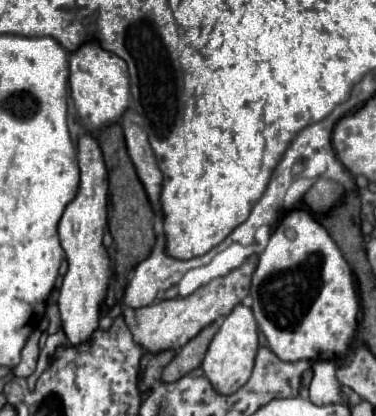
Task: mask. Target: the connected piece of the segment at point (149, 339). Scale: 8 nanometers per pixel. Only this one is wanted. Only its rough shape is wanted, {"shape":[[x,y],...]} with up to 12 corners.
{"shape":[[257,255],[187,297],[125,307],[137,345],[179,351],[247,297]]}

